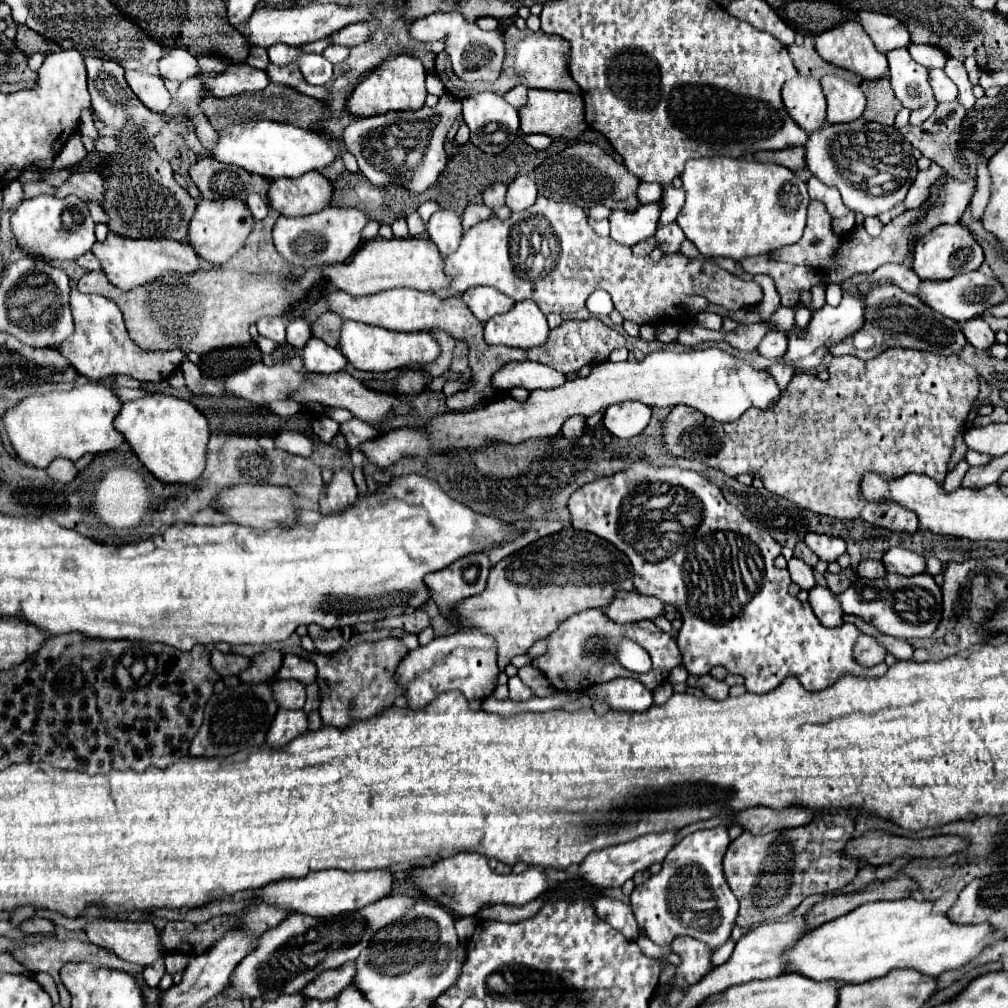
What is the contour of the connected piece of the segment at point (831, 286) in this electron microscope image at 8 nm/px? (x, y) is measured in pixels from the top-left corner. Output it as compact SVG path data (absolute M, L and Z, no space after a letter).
M828 283L826 287L826 303L828 305L838 305L838 301L842 299L842 287L836 283Z

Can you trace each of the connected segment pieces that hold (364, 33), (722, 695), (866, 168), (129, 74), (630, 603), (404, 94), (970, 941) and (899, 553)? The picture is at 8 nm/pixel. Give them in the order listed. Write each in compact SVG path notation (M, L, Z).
M354 23L354 25L348 25L346 29L340 29L338 33L330 35L330 45L354 47L354 45L368 41L368 37L372 37L372 33L374 33L374 29L368 27L368 23Z
M702 675L702 677L698 677L696 687L698 687L698 689L702 689L706 697L716 699L716 701L726 699L726 697L728 697L728 689L730 689L724 681L718 681L718 679L710 677L710 675Z
M864 119L826 125L808 135L804 149L810 173L826 185L836 187L842 193L844 205L866 217L900 205L918 173L912 145L894 127L880 125L878 129L878 123Z
M126 71L126 81L134 95L154 113L164 113L170 105L170 93L164 87L164 79L140 71Z
M636 591L630 593L616 593L610 605L602 607L602 613L610 617L614 623L632 623L642 619L654 619L664 613L664 603L656 597L640 595Z
M396 55L380 63L368 77L354 87L352 95L346 101L346 111L356 117L372 117L388 111L420 109L426 99L426 71L418 57L414 55Z
M900 899L900 901L874 901L864 903L858 909L812 929L786 949L786 973L800 973L814 981L838 981L838 983L866 983L884 977L892 969L916 969L930 977L938 977L944 971L958 969L974 959L990 939L998 937L990 925L956 925L944 913L932 913L932 901Z
M894 547L888 549L882 557L882 563L886 565L888 573L898 573L898 575L916 575L916 573L924 573L924 557L920 557L918 553Z

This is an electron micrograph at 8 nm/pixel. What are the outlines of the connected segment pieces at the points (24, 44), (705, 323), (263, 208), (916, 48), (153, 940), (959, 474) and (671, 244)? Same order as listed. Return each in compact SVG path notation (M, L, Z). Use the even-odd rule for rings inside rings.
M18 27L16 45L28 57L34 55L34 53L44 53L46 55L46 53L52 53L52 51L58 51L60 49L58 45L54 45L54 41L46 41L46 37L42 37L40 33L34 33L28 27Z
M700 312L697 317L697 323L708 329L720 329L722 327L722 317L712 312Z
M248 193L248 197L246 197L246 205L250 207L254 219L264 219L266 213L268 213L268 205L266 205L266 201L264 201L258 193Z
M910 45L908 47L910 55L920 63L924 65L926 69L943 69L947 61L947 56L936 49L936 47L926 47L926 45Z
M96 919L86 927L86 935L94 945L110 949L124 961L142 967L148 967L158 957L166 955L166 949L162 949L162 941L158 937L158 929L150 921L128 923Z
M962 459L952 471L948 471L948 475L946 475L946 479L944 479L944 489L946 491L956 491L960 485L962 485L962 479L964 479L964 475L966 475L966 471L970 469L970 465L968 465L968 461L966 459Z
M670 223L670 225L664 225L664 227L658 227L656 231L656 241L658 241L658 247L662 249L664 255L670 255L670 253L678 253L680 251L680 245L684 243L684 233L682 229L676 225L676 223Z

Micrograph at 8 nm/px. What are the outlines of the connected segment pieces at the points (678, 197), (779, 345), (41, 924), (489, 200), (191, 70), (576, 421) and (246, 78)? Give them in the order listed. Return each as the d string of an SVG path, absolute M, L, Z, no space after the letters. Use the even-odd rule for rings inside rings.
M672 185L666 189L664 193L664 211L662 211L662 223L670 223L674 221L674 217L678 215L678 211L682 209L682 203L684 203L684 191L682 189L674 189ZM666 217L672 217L672 219L666 219Z
M770 331L762 339L762 343L758 347L758 353L766 359L776 361L786 353L786 345L788 345L788 337L786 337L784 331Z
M28 919L20 925L20 929L28 935L50 935L56 931L56 927L46 919Z
M496 183L496 185L492 185L492 187L488 187L486 191L484 191L484 205L486 207L490 207L492 211L494 211L494 215L498 217L498 219L506 219L506 217L510 217L510 209L506 207L506 203L504 203L504 197L506 197L506 185L504 183Z
M172 49L166 57L158 61L160 75L170 81L186 81L198 75L198 61L188 49Z
M570 417L564 425L566 431L562 431L564 437L580 437L584 431L584 417Z
M230 65L216 79L208 79L208 93L212 97L230 97L238 93L256 93L268 85L266 71L254 69L250 65Z

